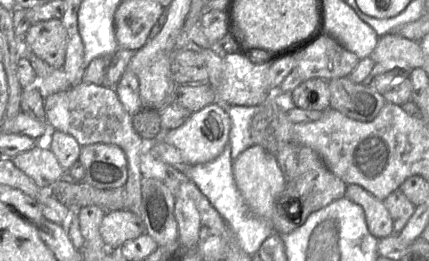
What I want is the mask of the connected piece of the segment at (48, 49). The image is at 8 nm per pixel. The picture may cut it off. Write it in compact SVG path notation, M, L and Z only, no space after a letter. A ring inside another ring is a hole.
M51 19L32 24L24 36L24 41L33 54L51 67L63 68L68 35L61 20Z

